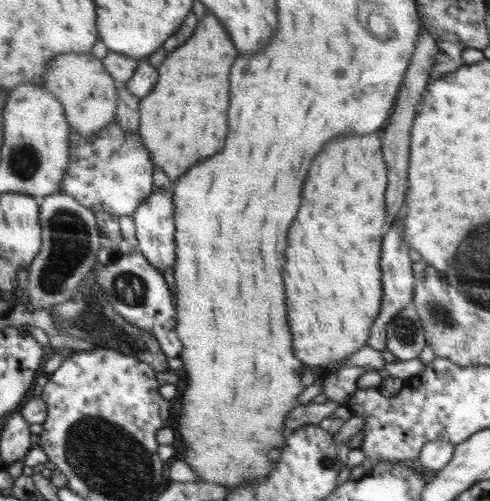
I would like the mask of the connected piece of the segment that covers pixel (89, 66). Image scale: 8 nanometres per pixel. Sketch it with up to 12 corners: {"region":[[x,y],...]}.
{"region":[[92,53],[51,59],[44,88],[89,139],[117,119],[118,82]]}

